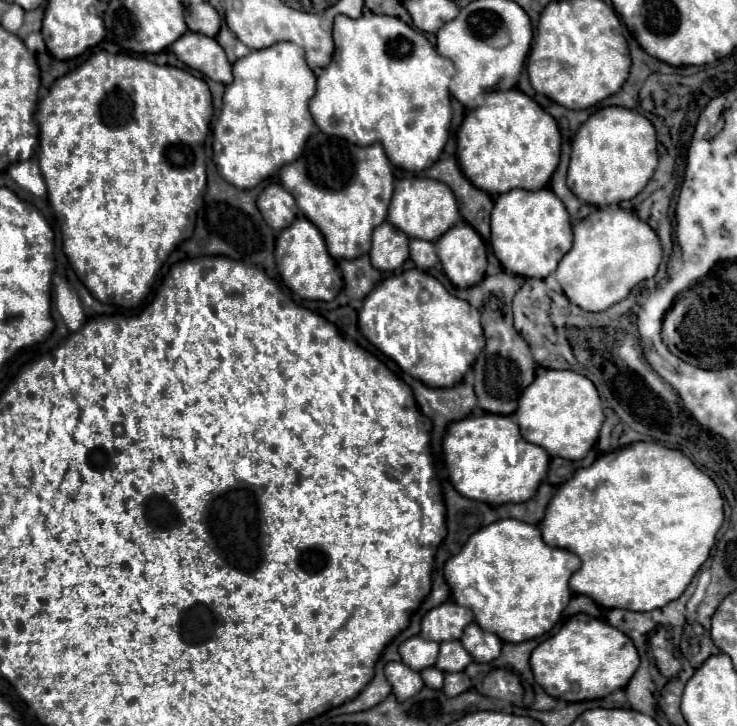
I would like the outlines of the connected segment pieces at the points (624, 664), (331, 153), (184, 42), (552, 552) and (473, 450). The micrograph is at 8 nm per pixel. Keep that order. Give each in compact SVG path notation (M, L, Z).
M588 614L572 616L558 634L538 644L530 656L534 680L548 696L566 702L596 700L626 688L638 664L640 658L632 640L618 628Z
M316 132L302 156L280 170L280 182L296 198L302 214L324 234L330 256L352 260L368 254L374 228L386 220L394 176L380 144L362 148Z
M186 32L182 38L178 38L172 44L172 50L178 60L182 60L186 66L192 70L198 70L200 74L222 82L230 84L232 80L232 70L230 62L222 50L222 46L208 36L196 34L196 32Z
M498 520L474 532L462 550L446 560L444 578L452 590L452 600L464 608L470 608L474 612L476 624L484 632L494 632L500 640L518 644L550 632L552 626L560 620L562 610L572 598L568 580L580 568L580 564L582 562L576 554L544 544L538 526L520 520Z
M480 414L480 416L466 416L466 420L460 420L458 424L450 424L450 432L444 440L444 460L448 466L450 482L452 486L466 498L486 502L492 506L508 504L508 502L526 502L530 500L542 480L546 478L550 456L544 448L526 442L520 436L518 424L510 416L498 416L498 414Z

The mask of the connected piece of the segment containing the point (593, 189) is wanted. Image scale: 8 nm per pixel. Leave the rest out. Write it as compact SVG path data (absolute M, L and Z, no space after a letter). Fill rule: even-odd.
M618 106L600 108L580 126L574 136L568 166L568 188L576 198L594 206L632 200L642 192L656 170L656 145L656 130L642 114Z

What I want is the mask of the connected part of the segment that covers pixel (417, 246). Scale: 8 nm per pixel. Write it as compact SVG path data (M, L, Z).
M410 240L410 258L420 270L428 270L438 262L434 244L428 240Z

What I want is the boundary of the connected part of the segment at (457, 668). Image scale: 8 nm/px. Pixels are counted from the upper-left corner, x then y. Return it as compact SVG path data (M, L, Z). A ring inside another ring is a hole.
M458 640L440 644L440 654L436 662L436 668L440 672L462 672L470 662L472 662L472 656L462 648Z

